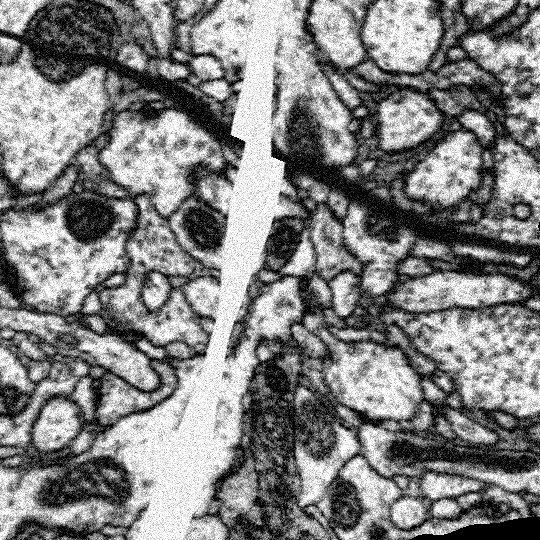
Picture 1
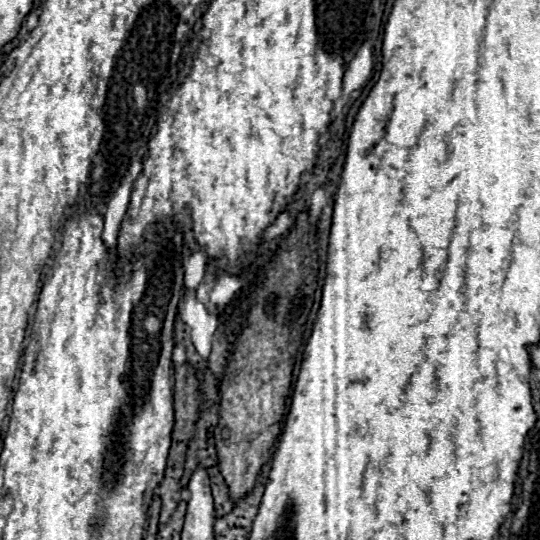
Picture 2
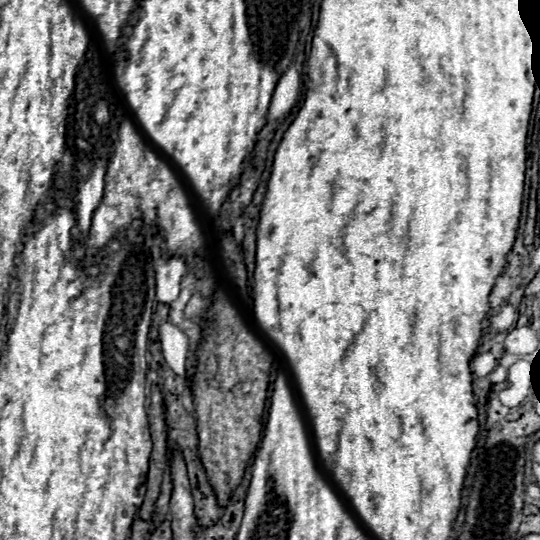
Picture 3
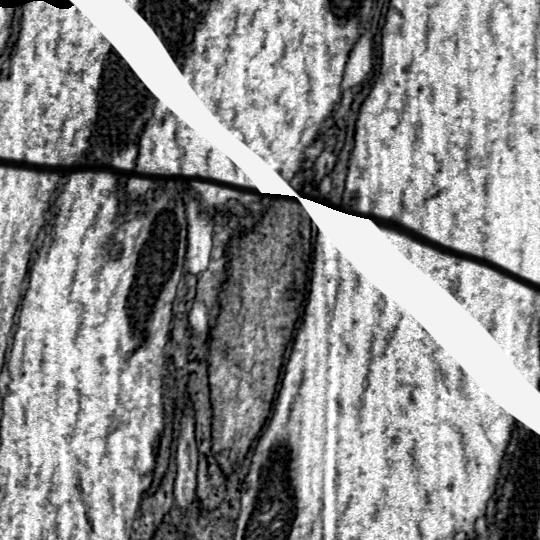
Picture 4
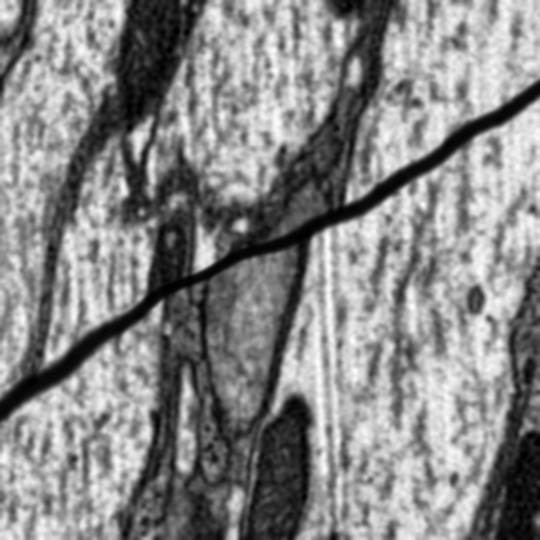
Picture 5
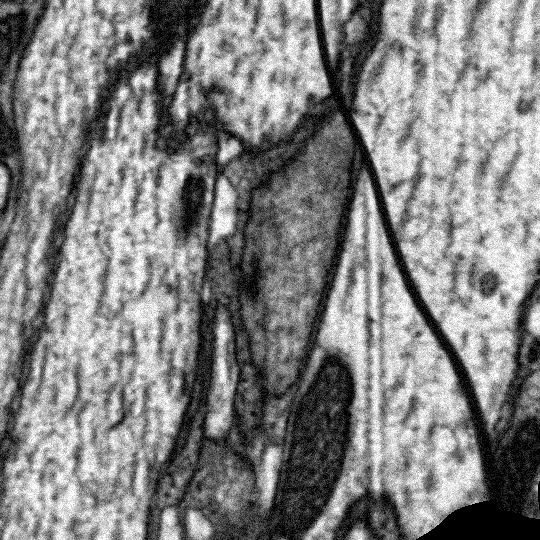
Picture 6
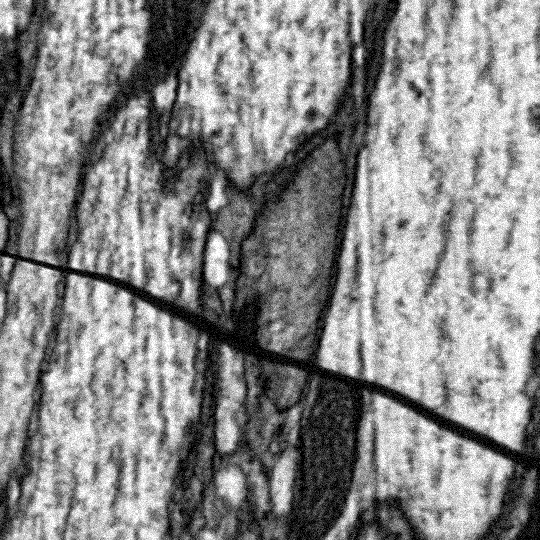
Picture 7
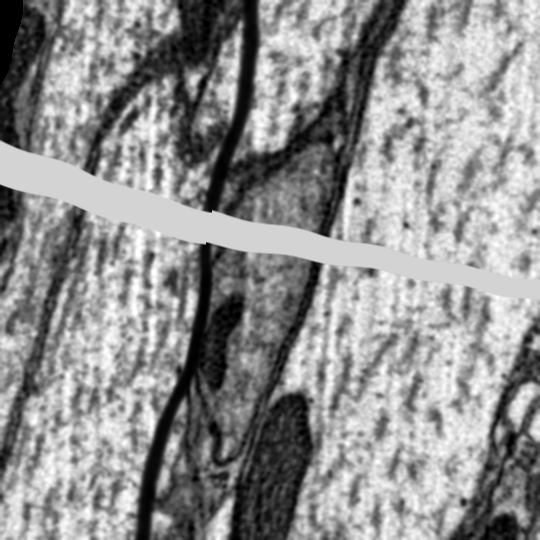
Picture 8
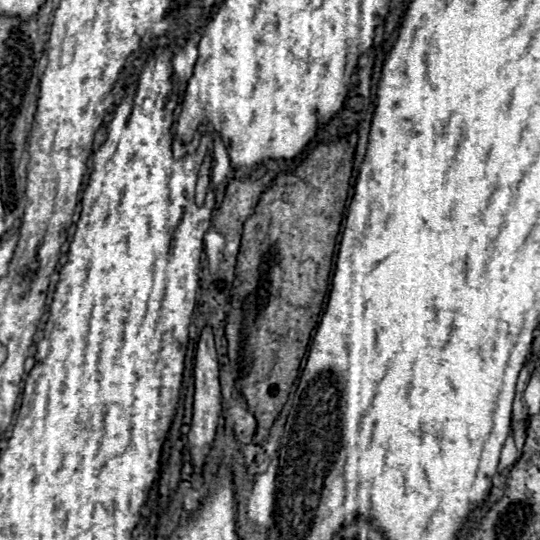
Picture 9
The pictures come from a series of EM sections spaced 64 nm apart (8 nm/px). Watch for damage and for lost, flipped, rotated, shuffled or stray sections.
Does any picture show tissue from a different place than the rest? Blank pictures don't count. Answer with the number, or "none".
1

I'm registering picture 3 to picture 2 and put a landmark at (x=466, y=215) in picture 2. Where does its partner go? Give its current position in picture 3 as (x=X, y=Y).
(x=400, y=236)

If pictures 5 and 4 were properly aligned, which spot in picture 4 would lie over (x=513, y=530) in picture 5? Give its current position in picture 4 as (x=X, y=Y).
(x=510, y=529)

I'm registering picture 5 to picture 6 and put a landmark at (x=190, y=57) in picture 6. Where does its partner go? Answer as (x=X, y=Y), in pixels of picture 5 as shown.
(x=163, y=102)

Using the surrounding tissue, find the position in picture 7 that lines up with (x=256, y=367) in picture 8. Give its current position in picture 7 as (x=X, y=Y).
(x=292, y=344)

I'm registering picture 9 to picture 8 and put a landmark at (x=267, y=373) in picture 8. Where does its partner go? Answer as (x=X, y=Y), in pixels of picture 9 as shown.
(x=297, y=365)

